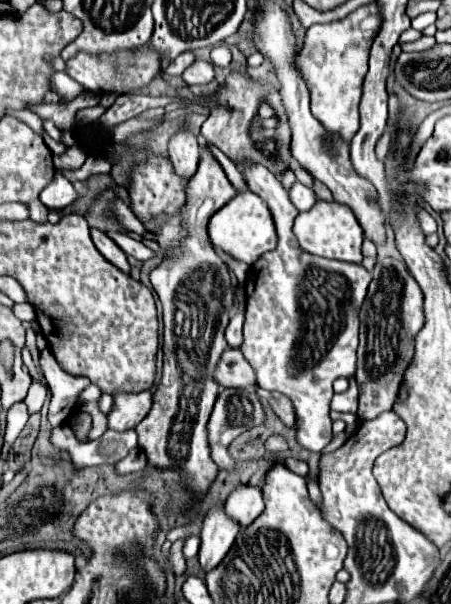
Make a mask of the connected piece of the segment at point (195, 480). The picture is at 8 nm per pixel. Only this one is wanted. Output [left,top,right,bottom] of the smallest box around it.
[135,151,235,521]

